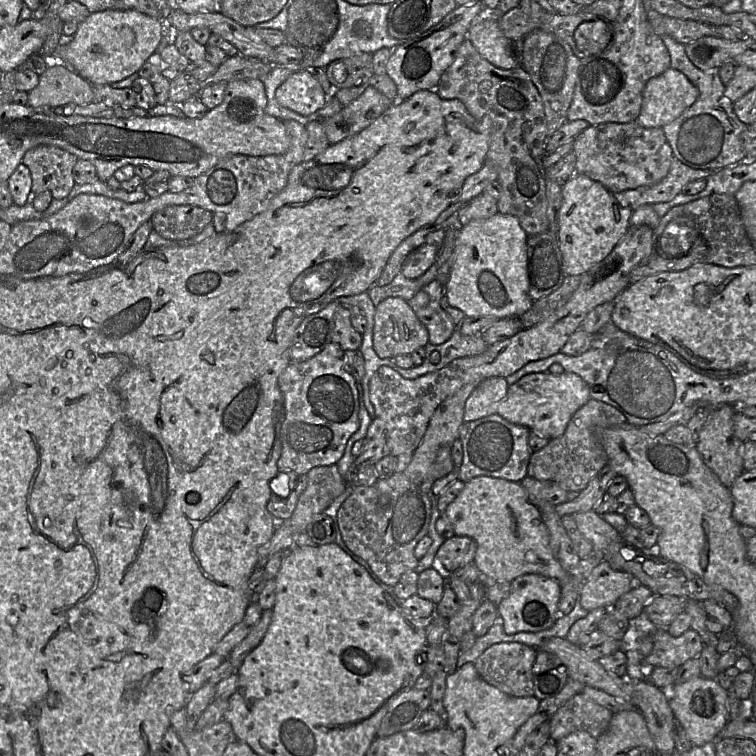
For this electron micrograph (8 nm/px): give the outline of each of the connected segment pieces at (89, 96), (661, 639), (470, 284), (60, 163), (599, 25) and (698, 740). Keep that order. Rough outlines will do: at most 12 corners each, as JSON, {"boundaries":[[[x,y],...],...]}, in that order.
{"boundaries":[[[50,61],[28,92],[31,107],[93,101],[92,85]],[[657,628],[648,668],[678,668],[704,647],[691,628],[678,637]],[[496,213],[459,228],[444,285],[466,317],[518,318],[527,237]],[[57,146],[29,149],[32,195],[65,198],[78,158]],[[602,19],[574,31],[586,57],[606,50],[612,33]],[[698,676],[674,684],[668,702],[694,746],[729,722],[728,691]]]}

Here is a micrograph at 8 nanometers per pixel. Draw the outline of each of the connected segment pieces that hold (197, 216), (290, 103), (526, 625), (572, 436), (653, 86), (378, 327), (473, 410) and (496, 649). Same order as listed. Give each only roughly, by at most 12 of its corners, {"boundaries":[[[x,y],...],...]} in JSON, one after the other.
{"boundaries":[[[193,205],[168,206],[150,218],[163,238],[199,234],[213,213]],[[309,68],[278,86],[281,106],[315,117],[325,92]],[[541,574],[510,583],[497,605],[507,634],[539,632],[560,617],[561,588]],[[590,399],[531,454],[527,475],[580,492],[608,465],[600,432],[627,422]],[[670,67],[646,83],[635,122],[662,128],[697,100],[698,88]],[[403,298],[375,307],[380,358],[411,355],[429,342]],[[503,377],[480,381],[465,402],[464,422],[496,414]],[[503,642],[474,662],[489,685],[534,695],[537,648]]]}

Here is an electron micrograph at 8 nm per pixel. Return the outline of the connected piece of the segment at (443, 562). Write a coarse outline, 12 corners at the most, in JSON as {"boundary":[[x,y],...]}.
{"boundary":[[467,536],[445,539],[436,564],[445,579],[473,562],[476,542]]}

